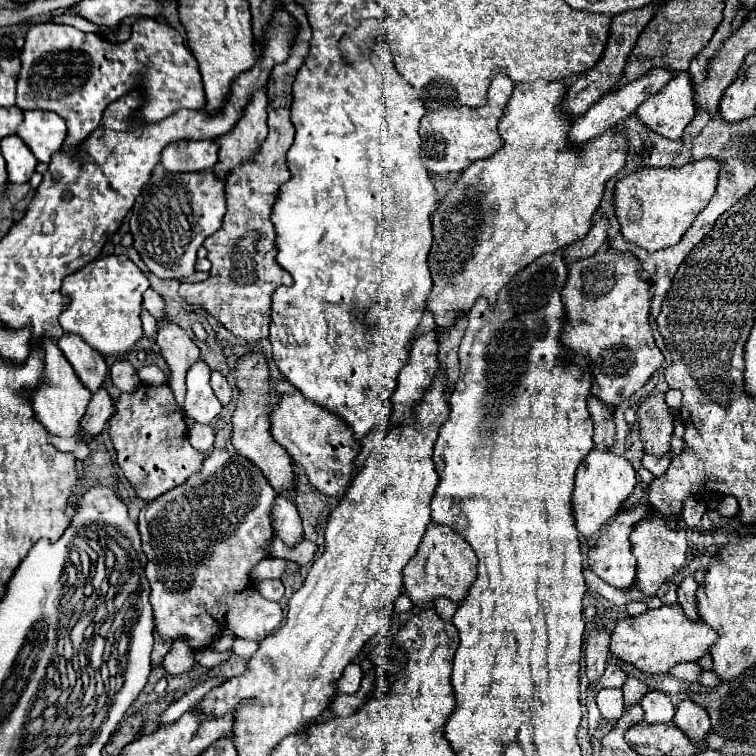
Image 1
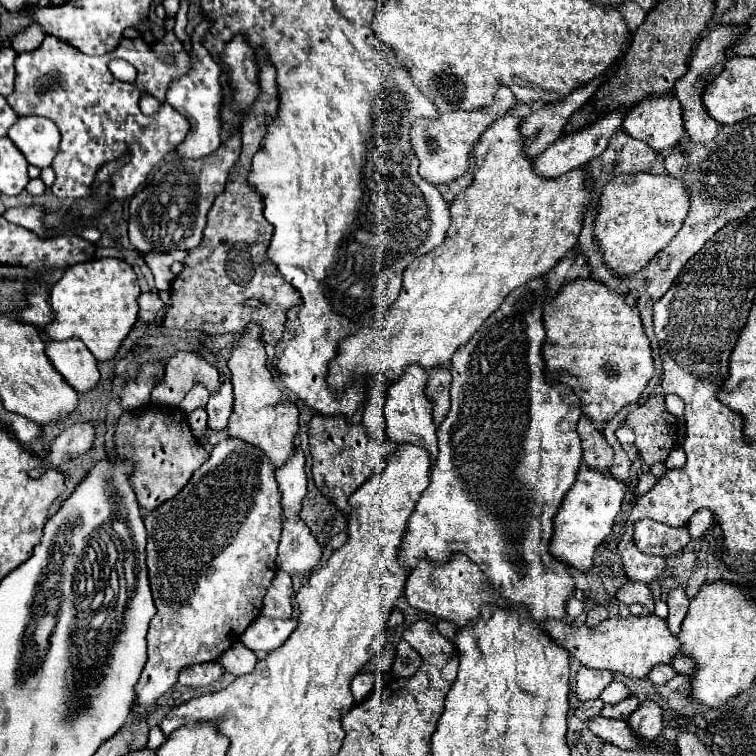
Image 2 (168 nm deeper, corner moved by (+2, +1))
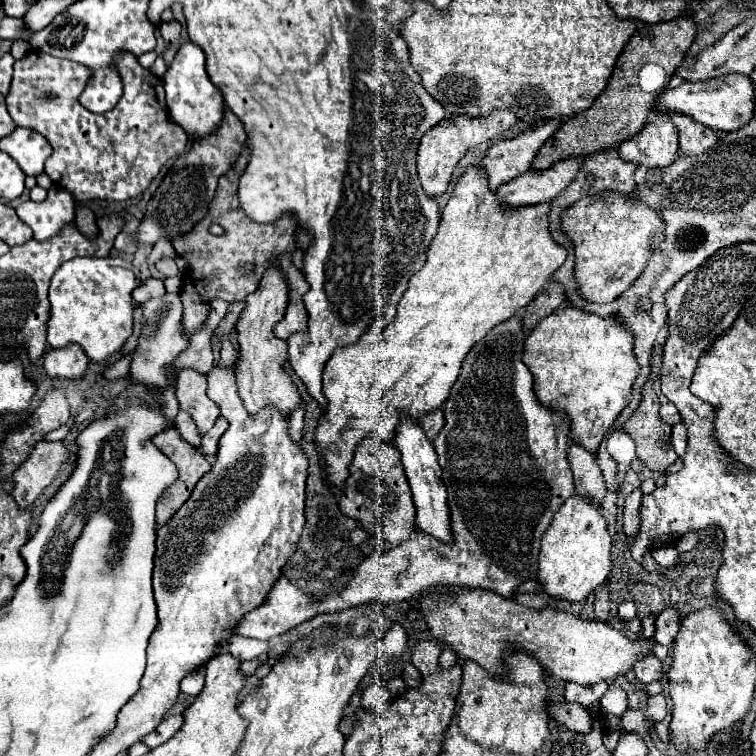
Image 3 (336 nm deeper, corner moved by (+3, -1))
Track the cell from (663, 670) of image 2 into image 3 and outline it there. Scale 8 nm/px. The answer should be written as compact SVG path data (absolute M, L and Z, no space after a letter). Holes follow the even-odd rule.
M648 655L648 657L640 659L640 661L636 661L634 673L636 673L638 681L642 681L644 685L648 685L652 681L660 681L660 677L662 677L662 663L654 655Z

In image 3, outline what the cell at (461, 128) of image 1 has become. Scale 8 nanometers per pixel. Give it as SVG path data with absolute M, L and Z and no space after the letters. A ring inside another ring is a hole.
M494 109L488 117L468 117L468 115L456 115L442 119L436 127L424 133L418 145L418 179L428 197L438 197L448 189L450 177L458 161L464 157L464 153L470 147L476 147L488 139L500 137L504 131L508 131L516 123L516 115L508 109Z

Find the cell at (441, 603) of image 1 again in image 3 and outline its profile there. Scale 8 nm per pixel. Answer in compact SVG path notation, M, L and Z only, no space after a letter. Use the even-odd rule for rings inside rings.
M447 645L444 646L444 650L442 651L439 657L439 665L443 669L447 669L456 664L457 655L456 653Z

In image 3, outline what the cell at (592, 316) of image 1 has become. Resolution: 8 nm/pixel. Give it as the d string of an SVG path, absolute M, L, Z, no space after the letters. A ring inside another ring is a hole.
M572 307L556 309L524 341L522 361L534 377L538 403L566 413L572 441L592 453L630 401L632 383L640 373L632 341L634 335L618 319L596 317Z

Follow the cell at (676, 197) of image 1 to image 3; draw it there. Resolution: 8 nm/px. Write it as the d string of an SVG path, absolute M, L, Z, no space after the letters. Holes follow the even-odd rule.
M614 191L586 195L570 205L562 213L560 229L574 243L578 293L592 303L610 303L620 297L644 269L656 245L664 239L664 223L654 209L638 205L630 197L622 197Z

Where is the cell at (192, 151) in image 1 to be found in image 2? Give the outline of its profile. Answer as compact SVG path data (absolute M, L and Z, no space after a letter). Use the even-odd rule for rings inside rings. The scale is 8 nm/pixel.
M203 20L195 29L195 33L192 35L193 53L195 55L191 57L191 69L189 69L187 75L173 81L171 87L169 87L169 93L167 93L167 101L175 109L185 109L185 115L191 121L191 129L189 129L187 137L183 139L183 143L179 143L175 147L177 157L183 157L183 159L207 157L213 151L217 151L217 147L221 145L221 121L219 121L219 109L221 109L221 101L223 101L221 69L211 59L209 51L199 42L201 37L209 30L210 25L210 20Z

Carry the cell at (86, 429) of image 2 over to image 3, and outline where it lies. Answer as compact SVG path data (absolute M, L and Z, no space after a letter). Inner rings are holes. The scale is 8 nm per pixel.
M60 441L36 443L30 457L12 475L12 497L16 499L18 507L30 507L36 501L36 497L46 489L46 485L52 483L52 479L66 461L68 451Z

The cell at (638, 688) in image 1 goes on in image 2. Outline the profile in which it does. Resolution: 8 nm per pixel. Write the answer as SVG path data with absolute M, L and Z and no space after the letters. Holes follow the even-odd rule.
M629 695L629 699L623 699L617 705L605 705L601 709L601 715L603 717L613 717L613 719L627 719L637 707L639 707L639 699L635 695Z

